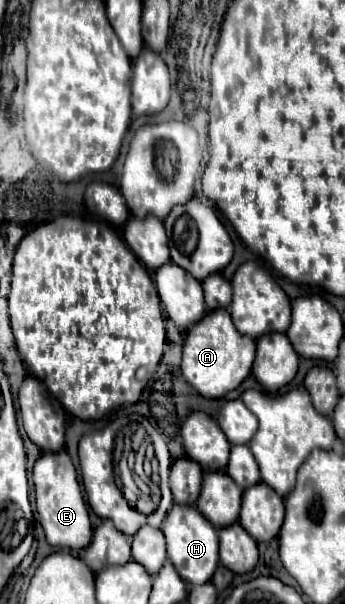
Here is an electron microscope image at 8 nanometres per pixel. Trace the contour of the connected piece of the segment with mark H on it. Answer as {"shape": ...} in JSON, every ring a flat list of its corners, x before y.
{"shape":[[175,503,171,507,171,511,167,513,167,519,163,521,161,531,167,539,167,557,175,565,181,579,187,583,193,583,193,585,211,581,211,577,217,569,217,563,219,563,217,529,213,529,213,525,209,525,209,521,205,521,205,517,201,517,201,513,197,513,197,507]]}

